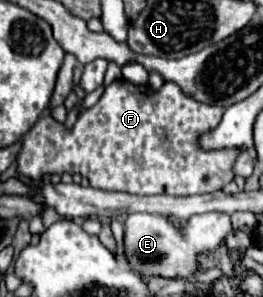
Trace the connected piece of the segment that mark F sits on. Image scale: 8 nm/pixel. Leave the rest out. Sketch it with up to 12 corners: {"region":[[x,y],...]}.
{"region":[[124,78],[72,132],[44,116],[18,172],[210,194],[242,148],[204,150],[222,106]]}

